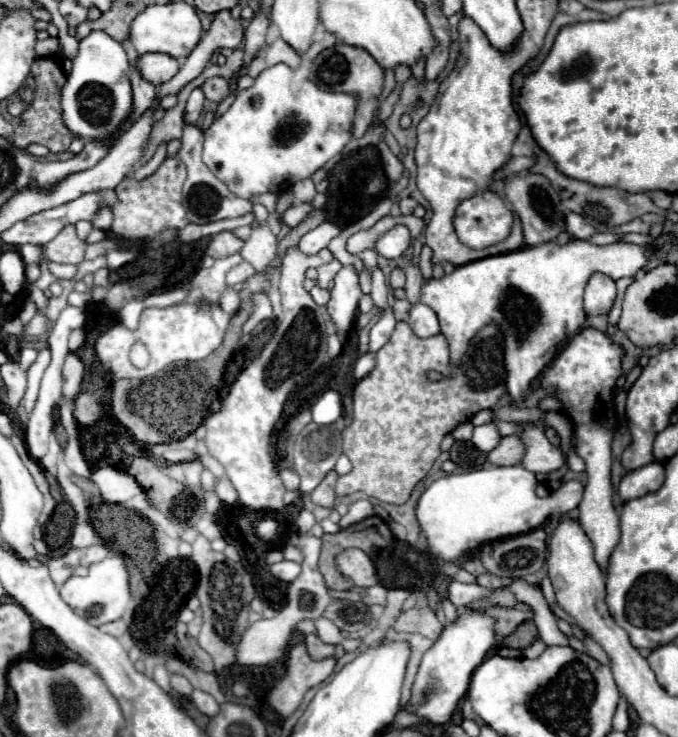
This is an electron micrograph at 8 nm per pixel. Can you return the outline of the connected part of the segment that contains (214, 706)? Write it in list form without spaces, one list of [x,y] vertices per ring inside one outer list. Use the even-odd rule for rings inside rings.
[[[193,691],[191,695],[191,701],[195,703],[195,707],[207,715],[207,717],[215,717],[219,713],[219,703],[209,695],[209,693],[203,693],[203,691]]]

